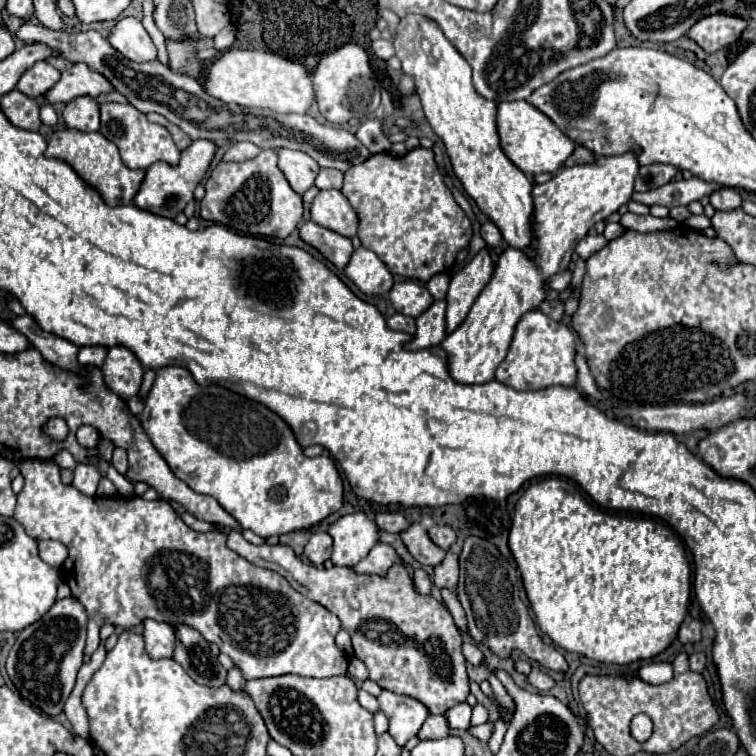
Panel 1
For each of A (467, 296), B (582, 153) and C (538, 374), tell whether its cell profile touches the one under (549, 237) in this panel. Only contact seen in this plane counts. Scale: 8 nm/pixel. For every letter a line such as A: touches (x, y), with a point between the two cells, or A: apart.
A: touches (474, 301)
B: touches (581, 163)
C: touches (511, 339)

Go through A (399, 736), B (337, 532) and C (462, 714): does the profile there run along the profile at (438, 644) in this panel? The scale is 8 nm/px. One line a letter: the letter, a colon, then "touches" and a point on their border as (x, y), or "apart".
A: touches (411, 696)
B: touches (342, 566)
C: touches (454, 705)

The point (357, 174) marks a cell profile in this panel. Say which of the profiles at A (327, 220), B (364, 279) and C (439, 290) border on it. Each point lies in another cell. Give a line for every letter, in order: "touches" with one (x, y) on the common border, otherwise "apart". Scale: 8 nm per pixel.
A: touches (353, 208)
B: touches (378, 257)
C: touches (437, 273)

